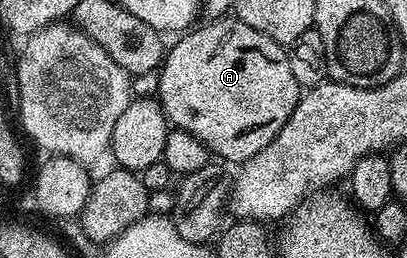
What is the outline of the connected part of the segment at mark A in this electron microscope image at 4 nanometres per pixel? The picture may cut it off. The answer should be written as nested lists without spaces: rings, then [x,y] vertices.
[[[226,16],[206,21],[206,26],[198,25],[182,33],[177,43],[168,47],[159,67],[159,88],[156,97],[161,103],[165,117],[178,130],[191,132],[214,155],[217,154],[226,163],[240,164],[255,156],[287,124],[291,112],[295,112],[297,99],[303,93],[303,87],[291,73],[291,60],[286,47],[281,46],[271,36],[255,32],[243,24],[236,16]]]

